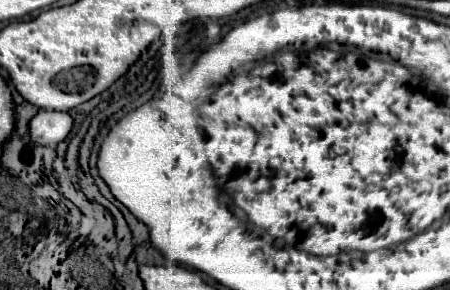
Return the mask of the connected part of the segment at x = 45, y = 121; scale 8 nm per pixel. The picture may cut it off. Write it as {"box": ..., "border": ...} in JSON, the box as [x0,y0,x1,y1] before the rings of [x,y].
{"box":[29,110,73,146],"border":[[[39,110],[29,122],[29,146],[57,146],[71,132],[73,118],[67,112]]]}

